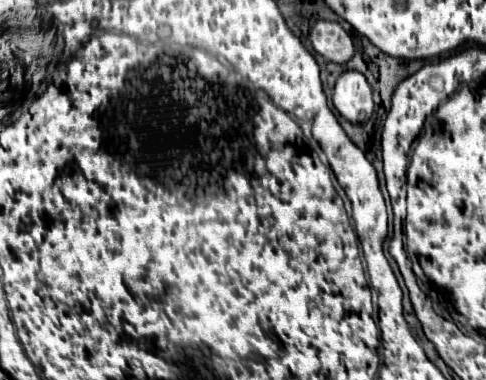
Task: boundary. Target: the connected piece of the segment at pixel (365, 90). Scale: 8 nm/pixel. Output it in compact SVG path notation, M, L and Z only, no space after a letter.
M345 70L333 88L333 106L353 124L365 122L373 112L373 92L365 76L357 70Z

